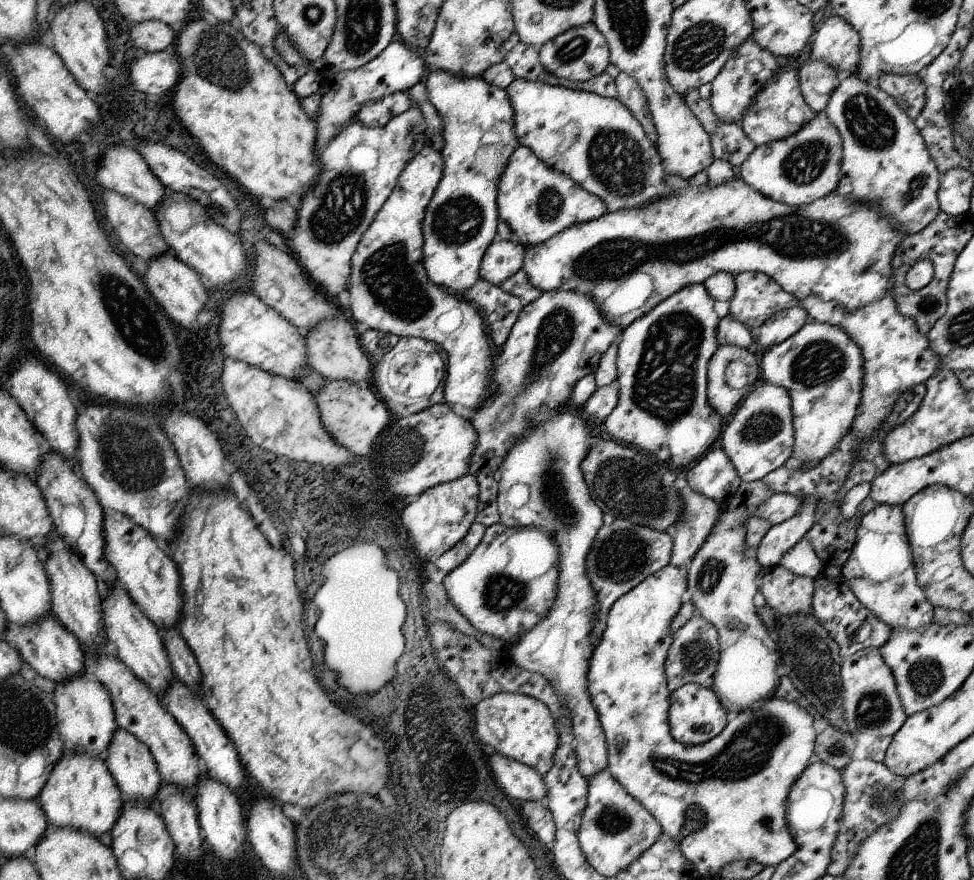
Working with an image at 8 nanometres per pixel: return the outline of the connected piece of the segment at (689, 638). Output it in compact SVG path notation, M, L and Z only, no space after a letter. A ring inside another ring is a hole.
M695 614L683 628L679 628L673 634L673 644L669 648L667 662L665 662L667 690L673 694L673 692L677 692L677 688L683 688L685 684L699 684L699 686L709 690L713 686L713 676L717 672L719 662L721 662L719 634L709 624L709 620Z

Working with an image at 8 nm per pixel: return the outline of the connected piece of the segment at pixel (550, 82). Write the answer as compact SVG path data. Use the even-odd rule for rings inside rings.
M519 42L517 46L513 46L513 50L509 50L505 54L503 60L515 80L525 80L525 82L541 82L547 86L561 86L561 88L571 88L571 90L579 90L579 92L589 92L589 94L597 94L597 96L607 96L607 98L615 98L617 96L617 88L615 88L615 80L611 76L607 76L605 72L593 80L587 82L571 82L571 80L559 80L551 74L547 74L541 66L539 60L539 50L533 46L527 46L523 42Z

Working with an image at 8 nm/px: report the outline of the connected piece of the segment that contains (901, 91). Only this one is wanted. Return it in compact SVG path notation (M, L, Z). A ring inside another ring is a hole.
M881 74L879 90L889 94L901 110L905 110L909 120L915 120L925 104L925 86L919 76L895 76L895 74Z

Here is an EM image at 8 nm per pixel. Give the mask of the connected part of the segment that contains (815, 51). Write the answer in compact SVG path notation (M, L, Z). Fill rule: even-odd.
M829 12L815 28L809 46L811 60L823 60L823 64L829 64L835 72L843 70L853 74L861 60L861 38L857 36L857 30Z

